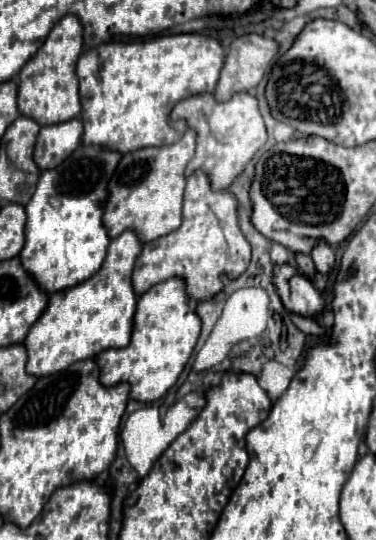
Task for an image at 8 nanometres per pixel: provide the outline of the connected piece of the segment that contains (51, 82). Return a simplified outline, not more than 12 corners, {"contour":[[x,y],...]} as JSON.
{"contour":[[64,16],[18,74],[20,114],[48,126],[82,112],[84,30]]}

